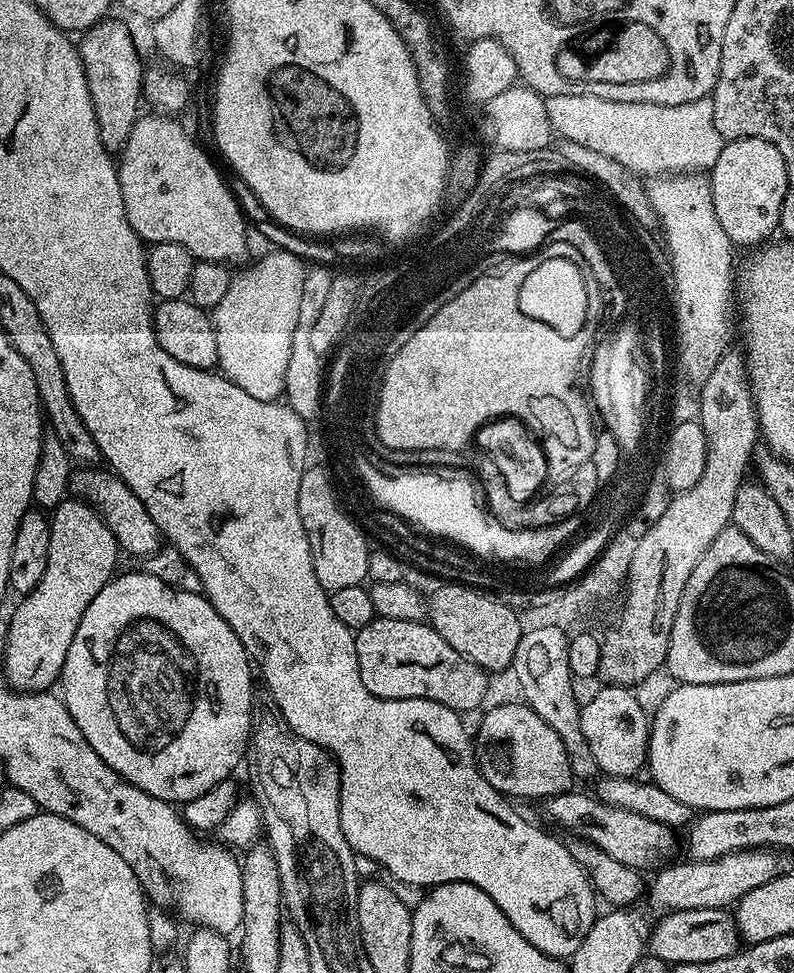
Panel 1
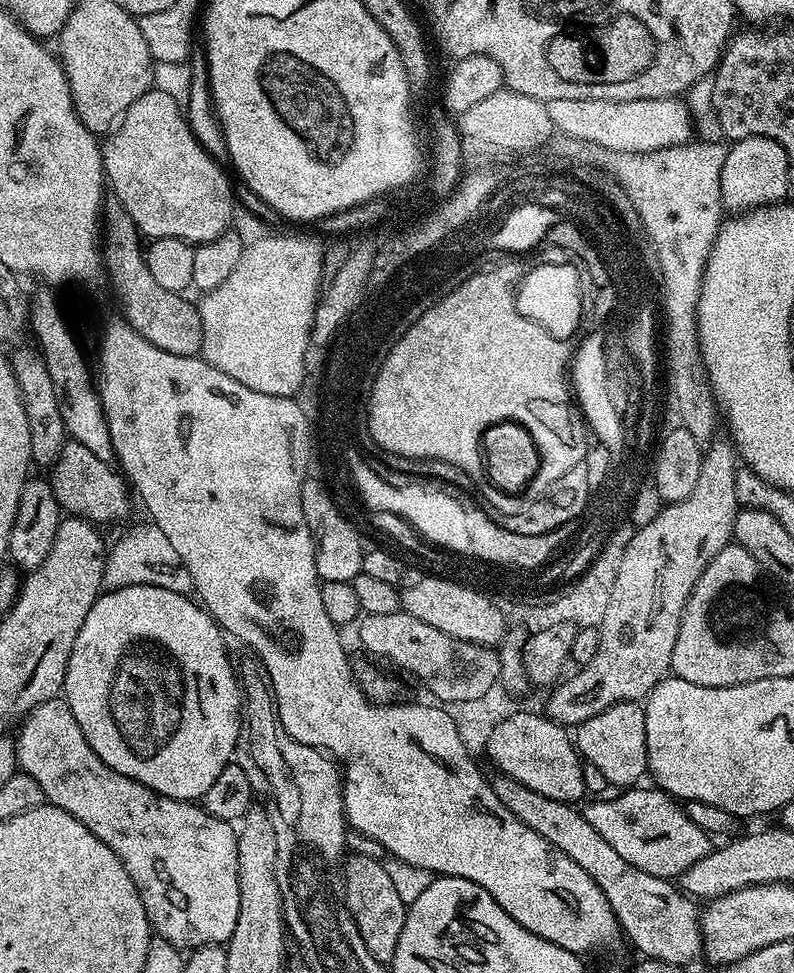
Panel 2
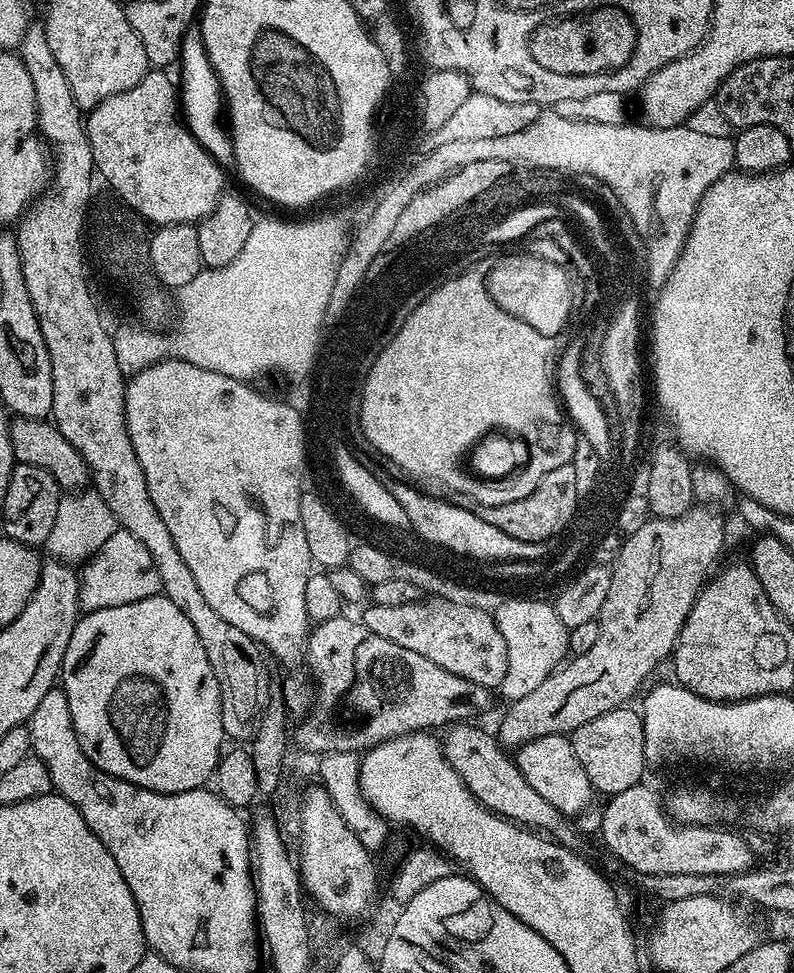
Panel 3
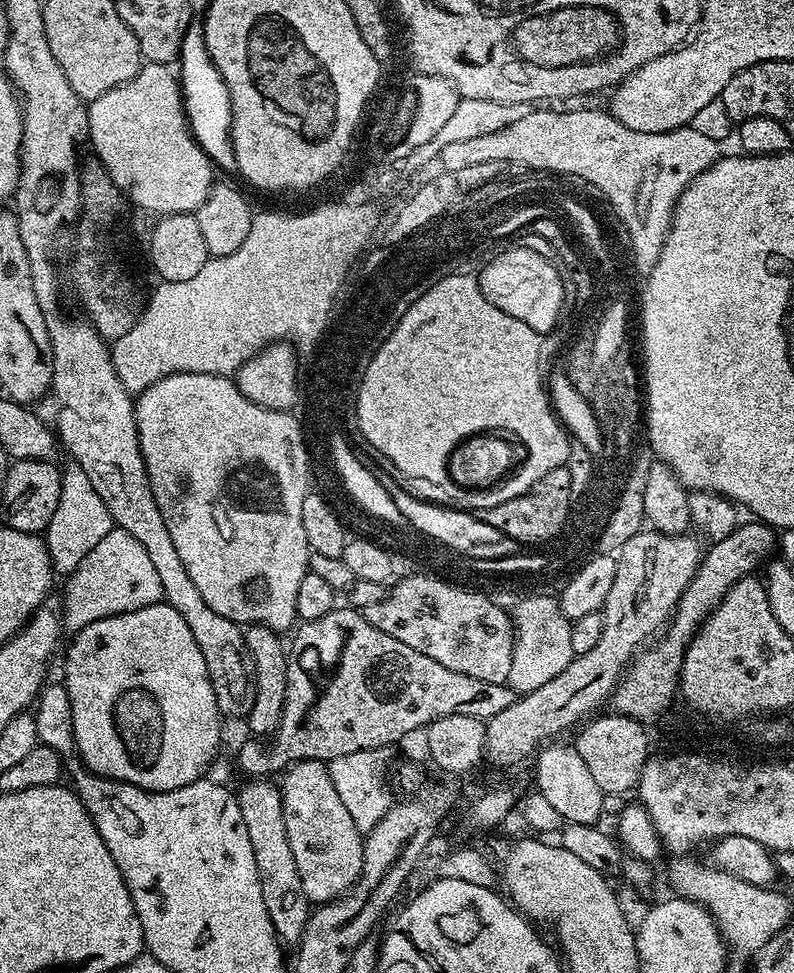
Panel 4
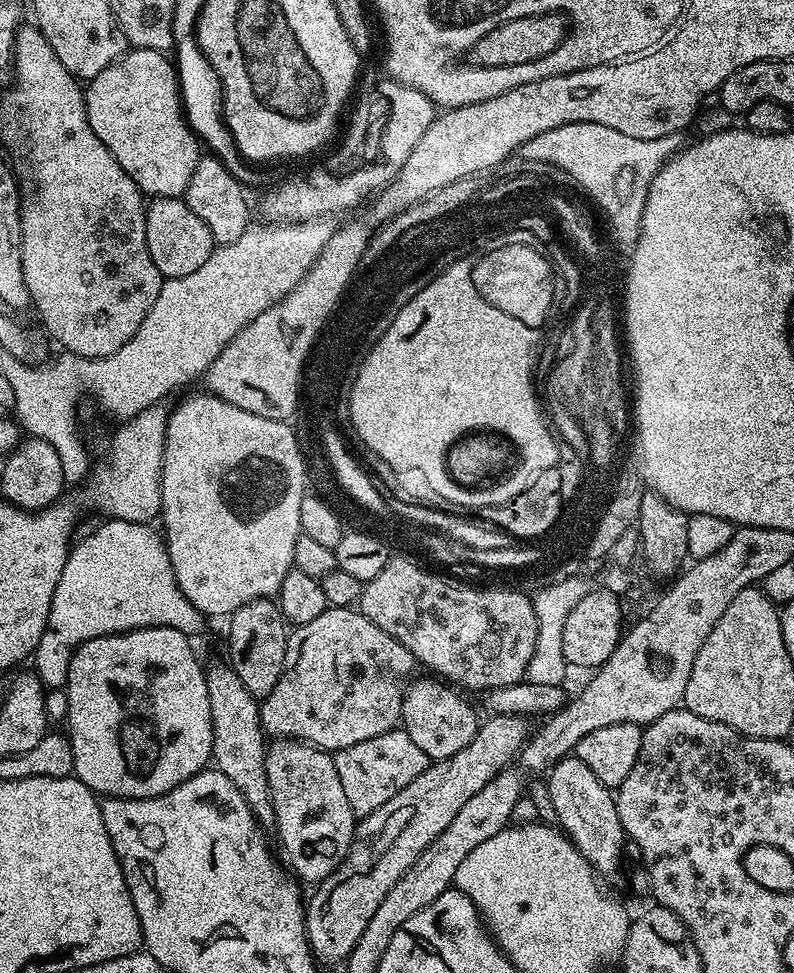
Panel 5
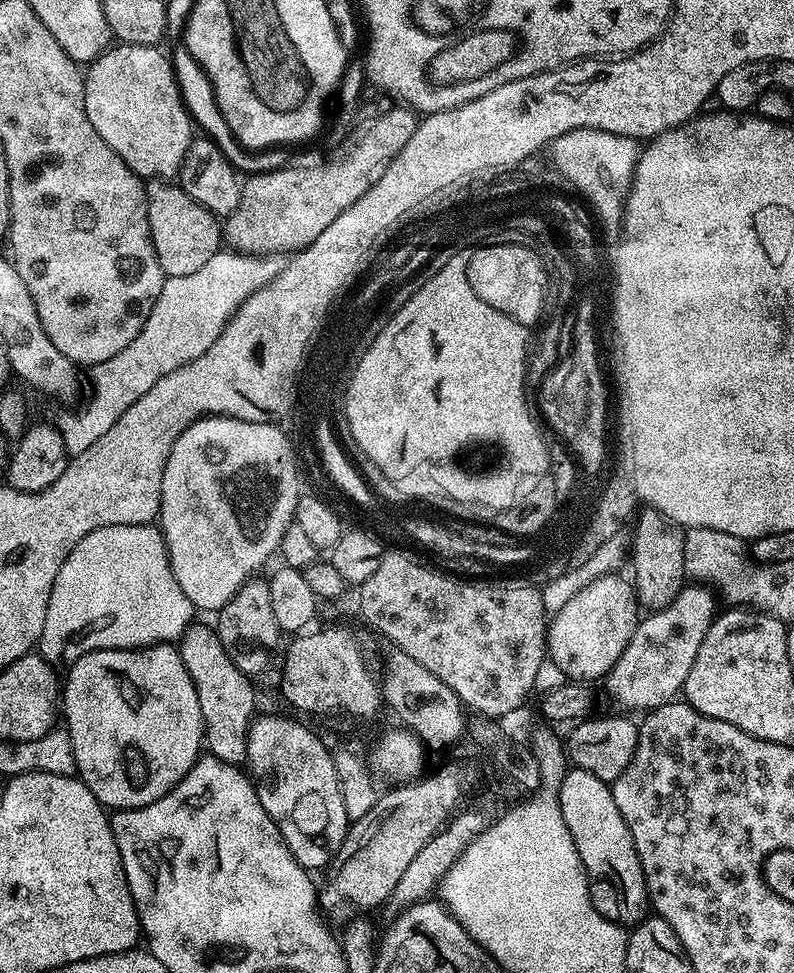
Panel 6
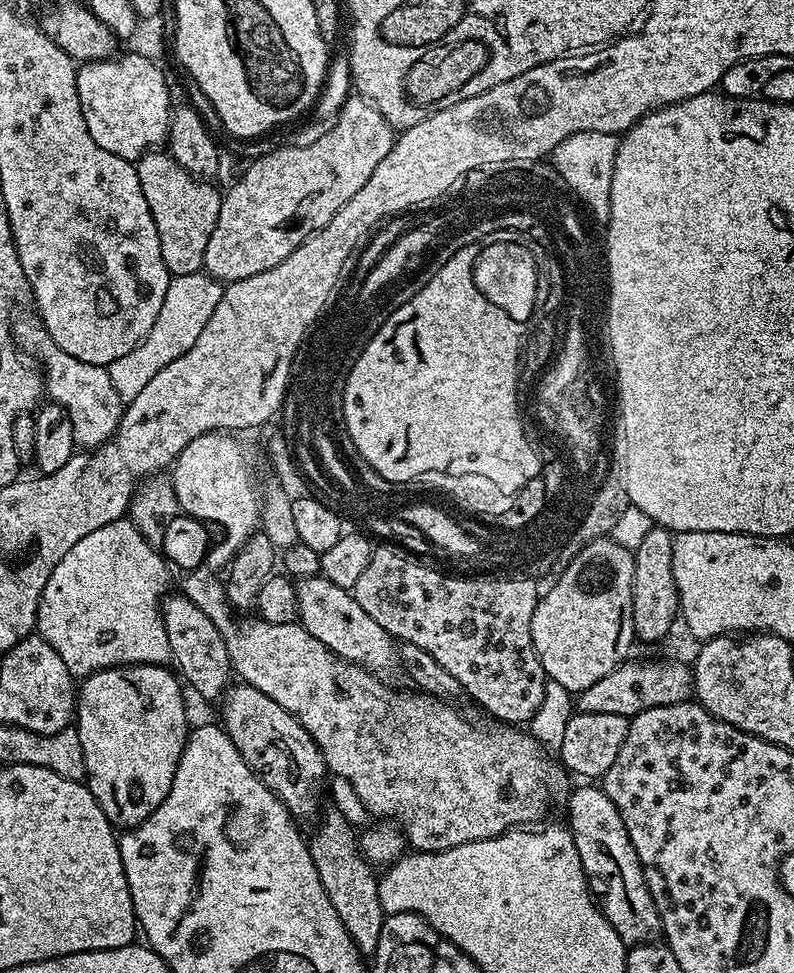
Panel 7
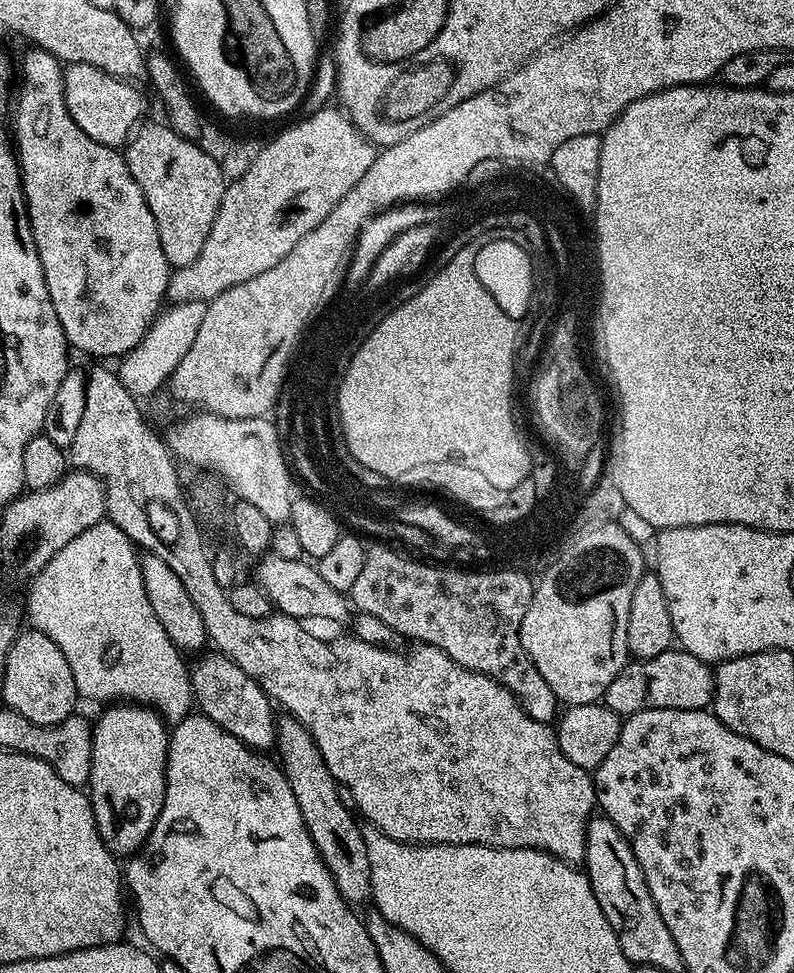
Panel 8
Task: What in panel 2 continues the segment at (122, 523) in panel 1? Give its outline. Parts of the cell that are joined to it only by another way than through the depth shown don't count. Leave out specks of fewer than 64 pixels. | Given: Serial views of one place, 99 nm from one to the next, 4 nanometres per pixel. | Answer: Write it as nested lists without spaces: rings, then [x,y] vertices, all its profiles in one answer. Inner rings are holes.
[[[69,439],[65,443],[58,462],[50,469],[50,483],[56,500],[68,516],[81,517],[97,526],[126,519],[132,508],[133,497],[125,477],[109,461],[98,458],[98,454],[86,450],[77,440]]]

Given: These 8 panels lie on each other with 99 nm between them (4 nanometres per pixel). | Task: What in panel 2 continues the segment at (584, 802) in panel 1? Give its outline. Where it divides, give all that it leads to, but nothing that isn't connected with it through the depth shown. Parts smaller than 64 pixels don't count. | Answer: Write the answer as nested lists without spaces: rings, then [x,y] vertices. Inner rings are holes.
[[[634,786],[624,791],[621,791],[616,798],[612,798],[610,800],[606,800],[608,798],[600,798],[597,800],[592,800],[587,807],[586,805],[583,807],[584,817],[592,826],[594,826],[594,830],[601,834],[602,838],[605,838],[606,842],[609,842],[612,852],[614,856],[618,856],[622,858],[628,865],[640,870],[644,874],[648,874],[654,878],[679,878],[686,869],[690,866],[694,866],[694,862],[698,862],[703,858],[707,852],[711,852],[714,844],[713,841],[710,839],[710,836],[707,832],[704,832],[699,826],[695,825],[694,822],[688,818],[683,810],[683,807],[679,803],[676,803],[668,793],[660,790],[655,786],[649,786],[649,788],[644,788],[645,786]]]

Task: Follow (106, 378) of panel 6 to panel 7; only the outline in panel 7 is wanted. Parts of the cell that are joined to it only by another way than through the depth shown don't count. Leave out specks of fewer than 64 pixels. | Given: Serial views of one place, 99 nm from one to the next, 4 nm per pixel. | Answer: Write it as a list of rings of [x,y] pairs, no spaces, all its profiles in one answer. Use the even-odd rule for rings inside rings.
[[[203,271],[185,276],[172,276],[168,281],[166,298],[162,302],[162,310],[158,310],[158,318],[146,334],[146,338],[126,358],[118,358],[118,362],[107,365],[110,382],[114,382],[114,390],[118,390],[121,401],[127,402],[138,398],[138,394],[152,381],[158,370],[166,370],[174,358],[182,358],[198,342],[198,334],[210,322],[210,314],[214,314],[214,306],[222,298],[225,285],[211,278]]]

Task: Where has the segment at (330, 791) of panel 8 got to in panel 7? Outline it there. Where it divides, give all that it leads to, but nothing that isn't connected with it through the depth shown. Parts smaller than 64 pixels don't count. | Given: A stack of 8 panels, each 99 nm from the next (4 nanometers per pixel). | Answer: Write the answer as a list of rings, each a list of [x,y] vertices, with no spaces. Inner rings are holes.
[[[328,810],[322,816],[319,817],[320,825],[317,826],[316,833],[310,836],[308,845],[314,866],[318,870],[318,878],[322,878],[322,886],[334,910],[338,910],[338,918],[342,918],[342,926],[346,926],[346,934],[356,943],[361,956],[375,957],[386,915],[382,910],[382,898],[378,898],[380,881],[377,873],[372,873],[375,872],[373,865],[365,860],[364,853],[360,850],[357,829],[335,810]]]

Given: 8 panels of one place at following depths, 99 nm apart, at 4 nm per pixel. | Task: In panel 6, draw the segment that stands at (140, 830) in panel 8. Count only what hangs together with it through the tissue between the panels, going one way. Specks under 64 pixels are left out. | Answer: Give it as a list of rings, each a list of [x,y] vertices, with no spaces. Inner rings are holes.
[[[175,643],[153,644],[151,648],[111,648],[110,650],[94,650],[82,658],[78,658],[67,669],[68,677],[62,680],[62,716],[68,719],[66,731],[70,734],[70,742],[74,746],[74,762],[76,776],[98,798],[98,802],[108,810],[135,810],[145,808],[158,798],[162,798],[195,766],[202,755],[205,743],[204,723],[202,722],[202,706],[198,706],[198,690],[194,690],[194,682],[186,670],[180,657],[180,649]]]

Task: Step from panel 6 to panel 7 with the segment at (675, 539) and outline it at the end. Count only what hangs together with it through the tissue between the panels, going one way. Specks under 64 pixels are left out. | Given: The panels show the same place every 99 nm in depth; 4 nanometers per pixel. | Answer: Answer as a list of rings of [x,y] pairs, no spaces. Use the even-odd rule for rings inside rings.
[[[654,526],[650,534],[634,550],[636,561],[634,562],[634,582],[632,583],[632,621],[636,631],[635,639],[637,641],[645,640],[652,644],[655,640],[660,640],[672,628],[672,623],[677,623],[680,616],[680,599],[678,598],[678,586],[674,582],[674,550],[672,549],[673,533],[667,528]]]

